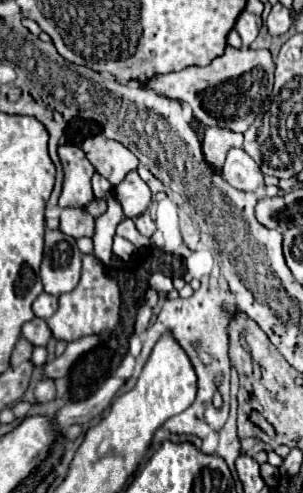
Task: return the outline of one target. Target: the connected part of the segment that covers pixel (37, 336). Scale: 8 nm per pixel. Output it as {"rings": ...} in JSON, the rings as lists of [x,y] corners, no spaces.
{"rings":[[[33,318],[23,326],[23,338],[27,338],[33,346],[45,346],[51,340],[49,326],[43,318]]]}

